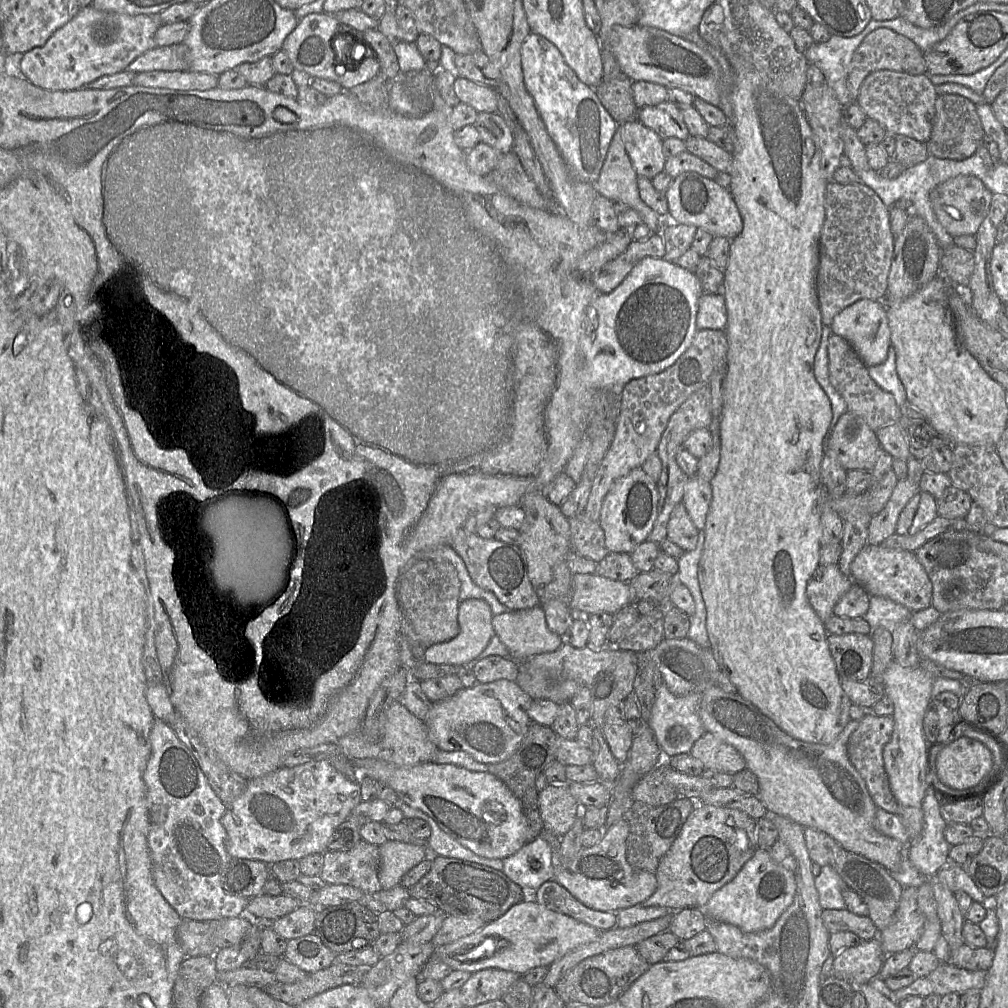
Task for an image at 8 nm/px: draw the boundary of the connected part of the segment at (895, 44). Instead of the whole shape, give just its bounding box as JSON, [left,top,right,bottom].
[847,27,926,102]

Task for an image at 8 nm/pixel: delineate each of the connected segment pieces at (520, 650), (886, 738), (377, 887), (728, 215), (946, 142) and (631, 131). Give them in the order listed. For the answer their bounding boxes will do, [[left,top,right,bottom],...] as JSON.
[[492,606,564,660],[847,711,900,816],[319,839,382,898],[665,172,743,240],[925,94,985,160],[622,120,665,180]]

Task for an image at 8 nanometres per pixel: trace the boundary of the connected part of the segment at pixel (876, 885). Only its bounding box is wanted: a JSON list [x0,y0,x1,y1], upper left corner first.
[803,827,902,932]

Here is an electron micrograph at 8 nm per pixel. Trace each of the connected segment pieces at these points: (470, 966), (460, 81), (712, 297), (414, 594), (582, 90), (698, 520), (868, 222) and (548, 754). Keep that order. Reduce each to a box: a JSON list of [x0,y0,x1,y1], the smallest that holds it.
[[446,895,601,976],[453,77,497,113],[696,293,727,330],[400,561,460,649],[521,32,619,184],[682,475,712,531],[816,182,895,327],[488,722,556,842]]

